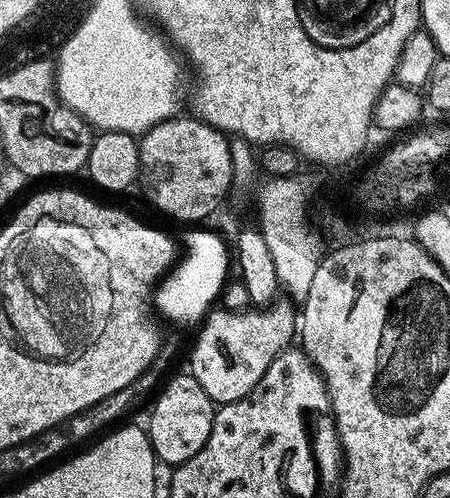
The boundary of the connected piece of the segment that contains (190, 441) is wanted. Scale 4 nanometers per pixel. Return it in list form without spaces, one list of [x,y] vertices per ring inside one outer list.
[[[184,373],[175,375],[173,379],[170,377],[160,387],[156,395],[157,403],[149,414],[147,425],[149,443],[153,445],[158,463],[165,465],[166,462],[169,468],[176,468],[182,462],[191,460],[191,456],[195,456],[195,452],[207,444],[215,413],[215,403],[207,396],[207,392],[203,392],[199,380],[195,380],[192,373]]]

